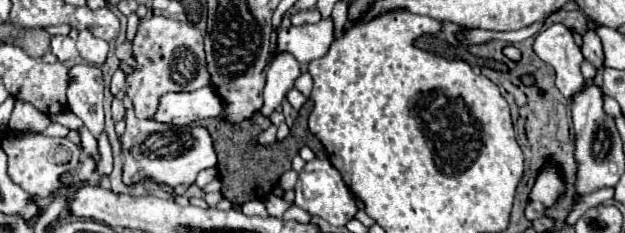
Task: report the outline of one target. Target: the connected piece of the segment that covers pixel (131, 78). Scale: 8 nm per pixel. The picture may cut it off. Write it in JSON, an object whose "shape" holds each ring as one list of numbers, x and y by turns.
{"shape":[[152,16,150,20,142,20,132,42,132,50,136,60,142,64,142,70,136,72,128,64,122,64,122,70,126,72,126,94,132,98,138,118,152,118,158,110,160,96,168,92,194,92,210,84,210,72,206,68,204,56,204,36,192,24,166,16]]}

